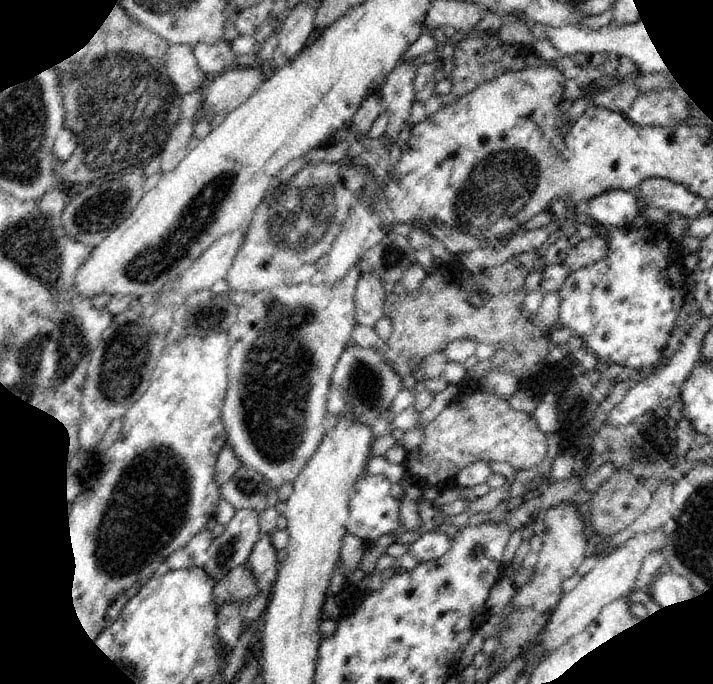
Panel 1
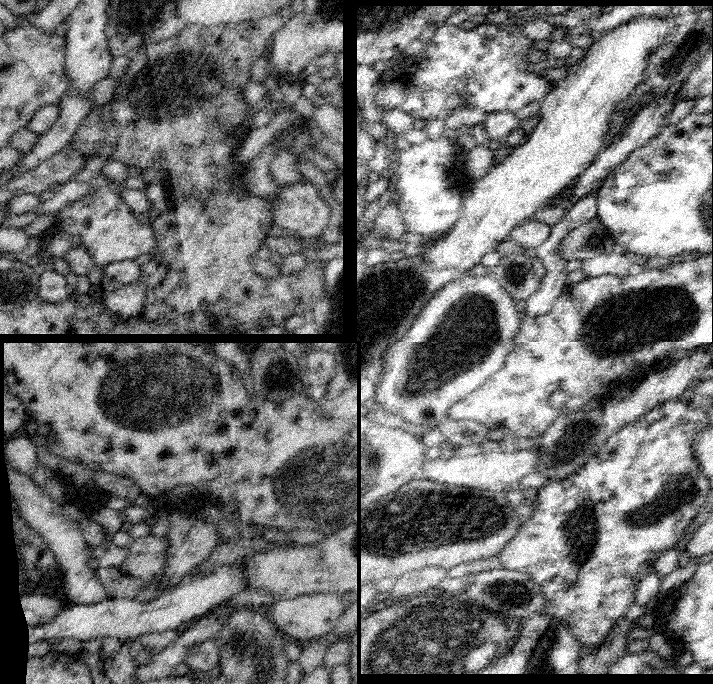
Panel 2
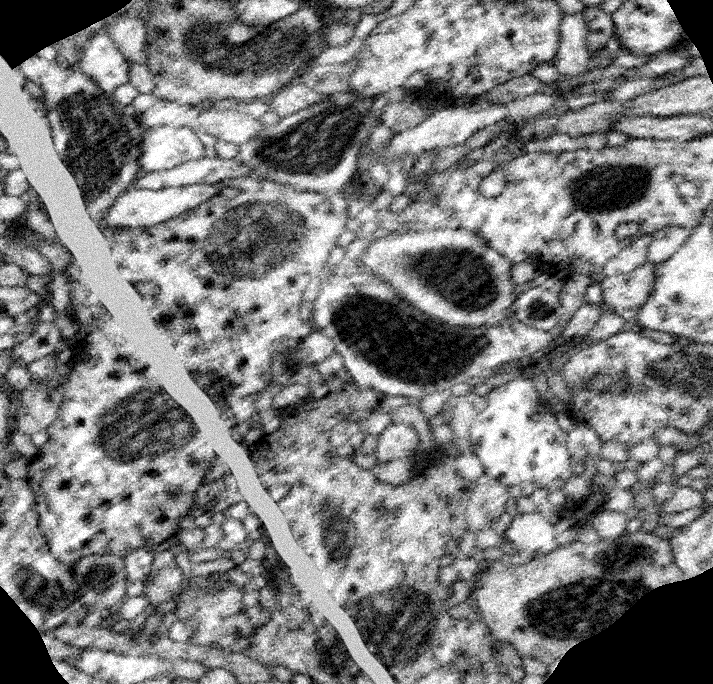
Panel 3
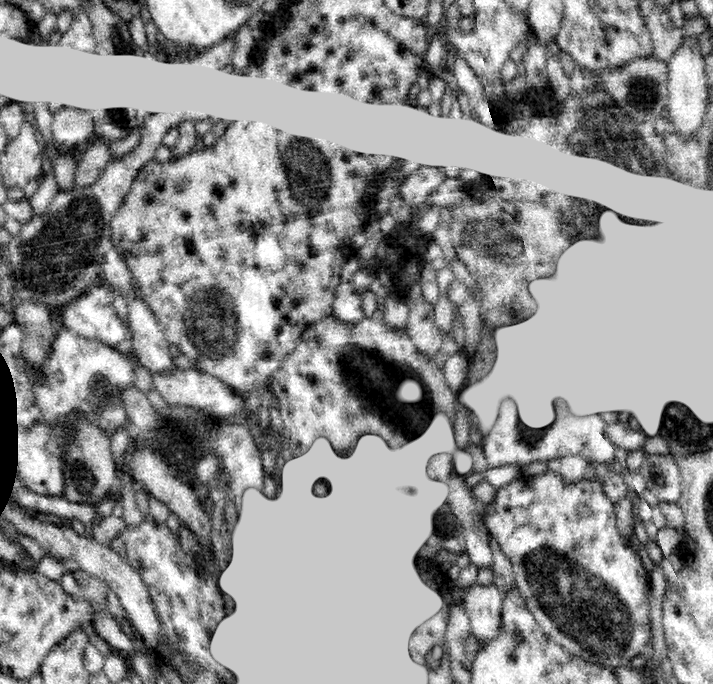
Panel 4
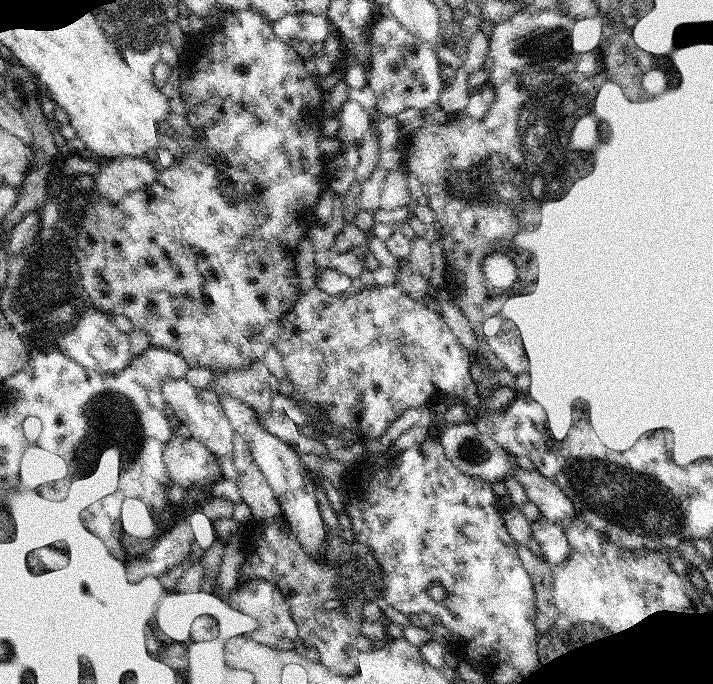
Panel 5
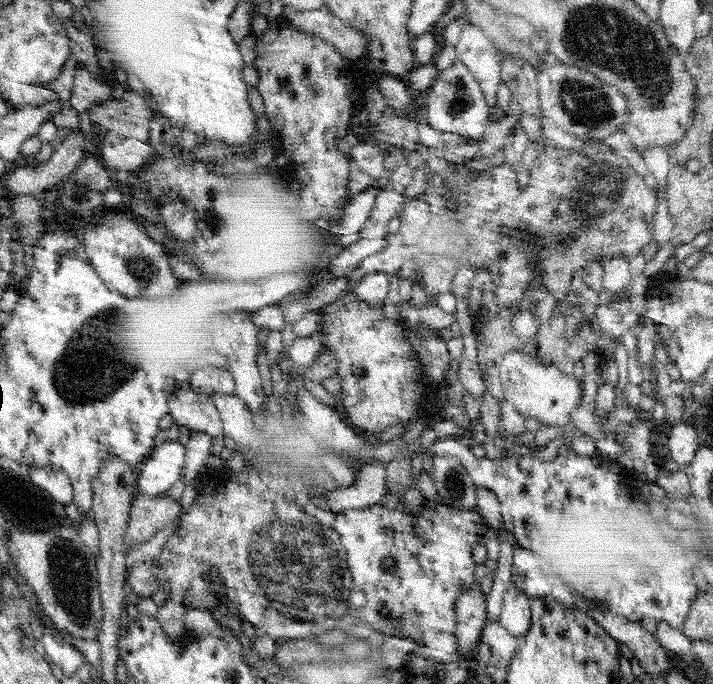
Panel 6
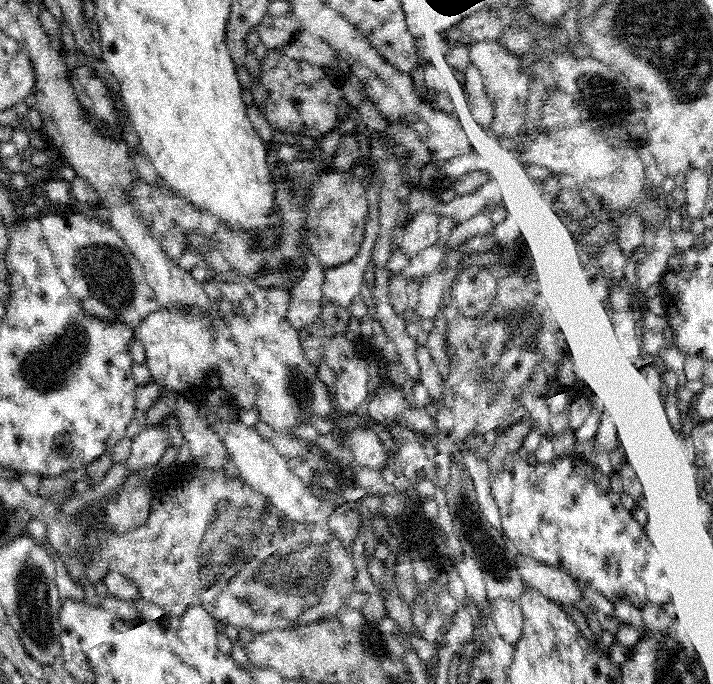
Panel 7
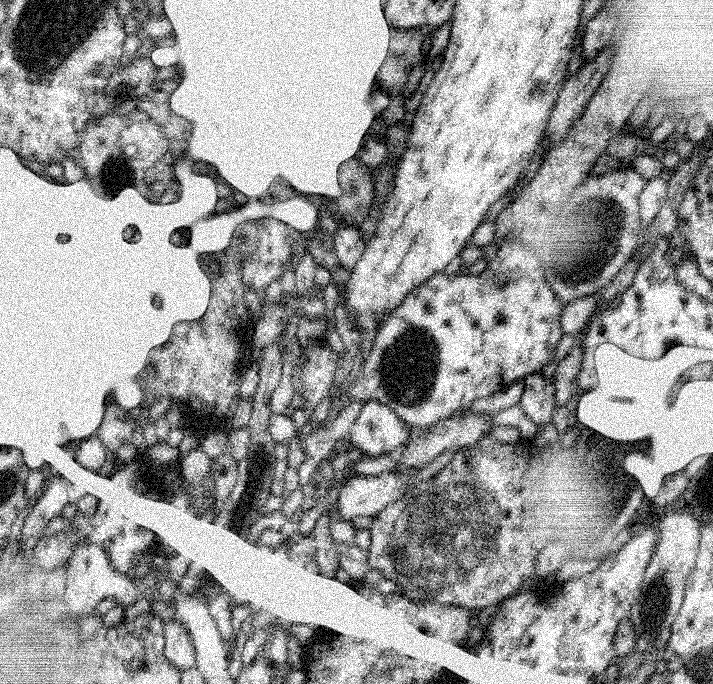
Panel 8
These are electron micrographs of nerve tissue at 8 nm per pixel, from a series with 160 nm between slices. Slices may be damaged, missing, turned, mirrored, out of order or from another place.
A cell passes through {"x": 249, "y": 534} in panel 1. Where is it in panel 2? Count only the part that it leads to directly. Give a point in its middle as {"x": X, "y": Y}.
{"x": 591, "y": 239}

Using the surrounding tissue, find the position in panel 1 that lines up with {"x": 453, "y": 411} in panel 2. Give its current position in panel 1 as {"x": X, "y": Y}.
{"x": 236, "y": 329}

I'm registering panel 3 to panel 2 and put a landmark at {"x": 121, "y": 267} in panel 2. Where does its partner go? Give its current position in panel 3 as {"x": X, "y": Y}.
{"x": 205, "y": 529}

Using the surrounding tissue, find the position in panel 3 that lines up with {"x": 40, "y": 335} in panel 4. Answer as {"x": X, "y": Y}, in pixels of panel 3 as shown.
{"x": 145, "y": 105}

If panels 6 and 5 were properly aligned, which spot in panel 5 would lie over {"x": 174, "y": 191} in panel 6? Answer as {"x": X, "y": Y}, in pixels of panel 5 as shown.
{"x": 127, "y": 255}

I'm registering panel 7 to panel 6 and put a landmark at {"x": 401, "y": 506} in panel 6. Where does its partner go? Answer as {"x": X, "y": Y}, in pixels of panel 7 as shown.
{"x": 386, "y": 500}

